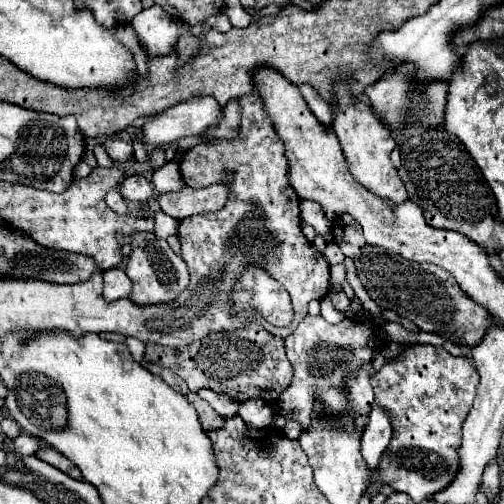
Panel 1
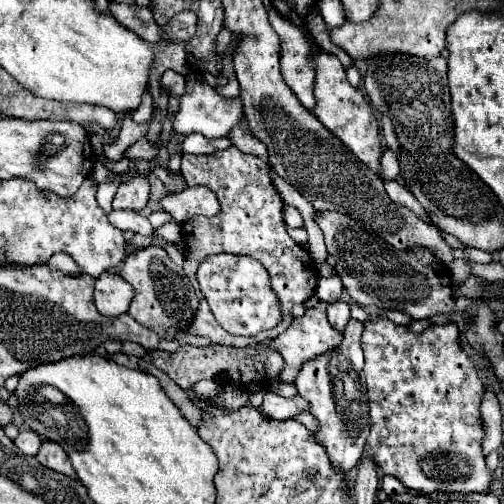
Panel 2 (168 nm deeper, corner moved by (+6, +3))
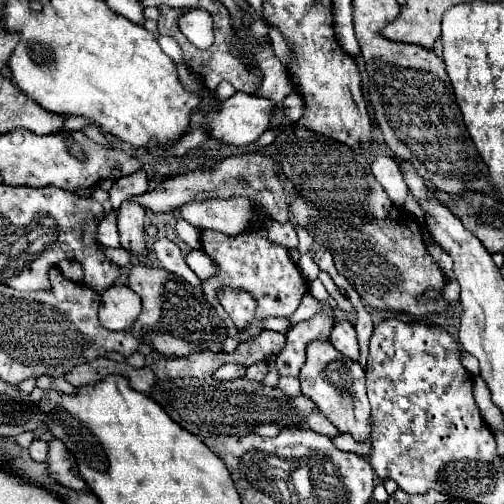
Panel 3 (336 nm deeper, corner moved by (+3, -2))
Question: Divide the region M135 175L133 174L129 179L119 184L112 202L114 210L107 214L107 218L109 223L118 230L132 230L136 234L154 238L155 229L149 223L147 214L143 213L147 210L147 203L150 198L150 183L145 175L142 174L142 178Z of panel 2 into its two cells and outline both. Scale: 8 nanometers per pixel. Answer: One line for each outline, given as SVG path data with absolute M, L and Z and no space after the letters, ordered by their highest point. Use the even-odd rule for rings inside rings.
M135 176L119 184L117 193L112 202L114 210L134 210L145 212L150 196L150 183L146 176Z
M111 210L107 214L109 223L118 230L132 230L136 234L154 238L155 229L149 223L147 214L134 210Z

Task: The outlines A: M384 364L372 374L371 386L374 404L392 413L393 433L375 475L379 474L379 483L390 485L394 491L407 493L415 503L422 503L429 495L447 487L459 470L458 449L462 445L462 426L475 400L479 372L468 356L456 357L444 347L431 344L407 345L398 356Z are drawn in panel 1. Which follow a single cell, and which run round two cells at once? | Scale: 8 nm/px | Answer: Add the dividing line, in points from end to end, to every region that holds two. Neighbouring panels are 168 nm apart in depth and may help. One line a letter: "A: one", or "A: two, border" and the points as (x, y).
A: one

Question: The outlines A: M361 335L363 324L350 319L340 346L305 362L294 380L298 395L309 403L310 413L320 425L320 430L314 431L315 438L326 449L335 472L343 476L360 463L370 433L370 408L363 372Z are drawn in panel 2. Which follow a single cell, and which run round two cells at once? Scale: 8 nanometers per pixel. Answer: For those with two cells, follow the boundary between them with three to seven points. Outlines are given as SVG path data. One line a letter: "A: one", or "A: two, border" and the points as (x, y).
A: one

